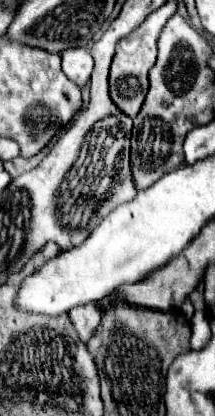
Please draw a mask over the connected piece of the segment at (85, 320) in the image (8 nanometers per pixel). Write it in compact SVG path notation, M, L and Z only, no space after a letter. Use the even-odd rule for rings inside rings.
M84 304L78 308L70 310L70 320L80 336L82 342L88 342L90 336L94 334L96 326L100 324L100 310L98 304Z

